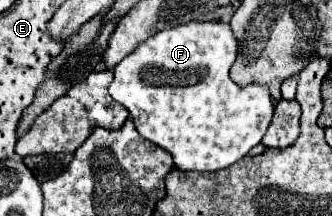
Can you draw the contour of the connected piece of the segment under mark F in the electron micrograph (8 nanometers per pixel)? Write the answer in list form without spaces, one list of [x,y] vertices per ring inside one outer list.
[[[192,20],[160,30],[152,38],[144,40],[144,44],[140,44],[136,50],[132,50],[114,68],[114,80],[108,90],[110,96],[130,112],[140,136],[172,154],[176,168],[216,172],[220,168],[232,166],[244,158],[250,148],[260,144],[272,120],[272,112],[268,112],[266,86],[248,84],[242,88],[230,80],[228,72],[236,56],[238,42],[228,22]]]

